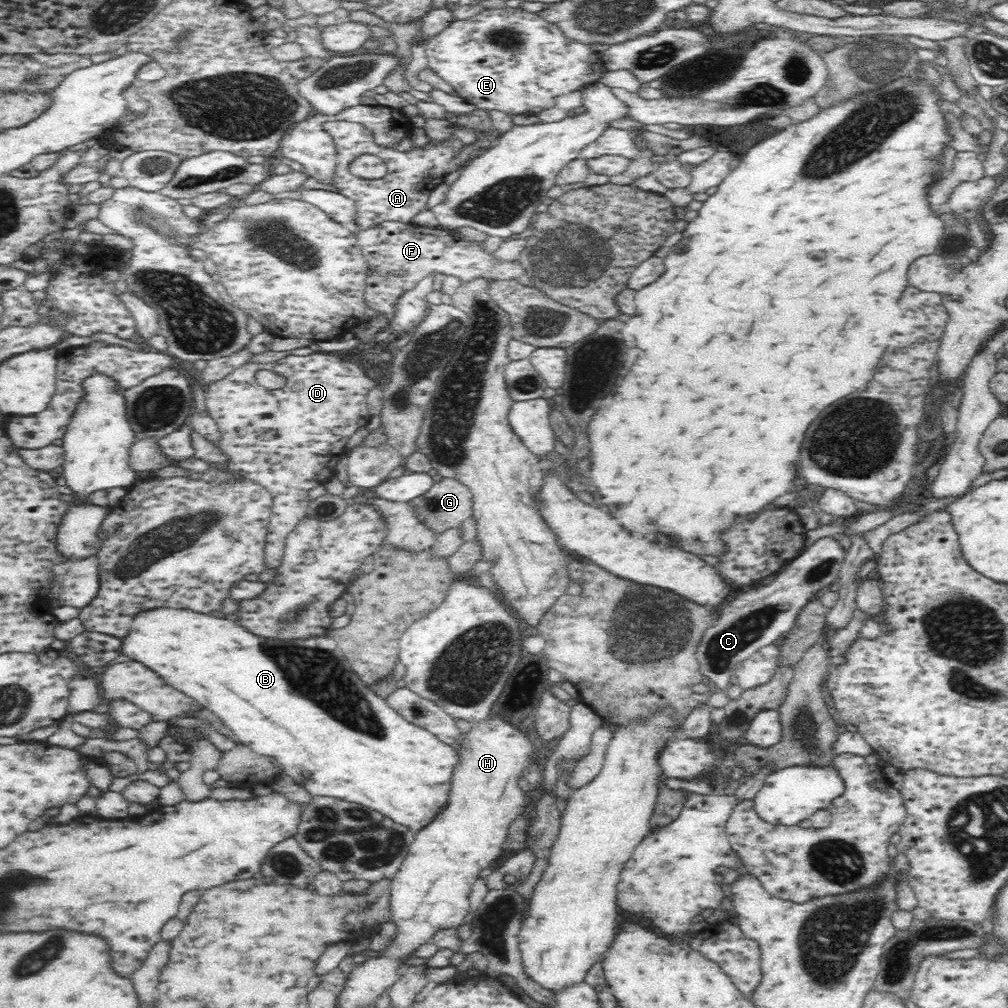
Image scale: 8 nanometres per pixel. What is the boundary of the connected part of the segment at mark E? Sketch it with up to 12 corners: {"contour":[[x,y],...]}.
{"contour":[[510,6],[453,20],[427,66],[464,102],[537,115],[607,71]]}

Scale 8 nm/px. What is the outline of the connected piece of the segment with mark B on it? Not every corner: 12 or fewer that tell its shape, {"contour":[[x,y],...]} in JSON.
{"contour":[[168,608],[122,654],[315,796],[314,842],[392,878],[446,800],[450,746],[329,634]]}

